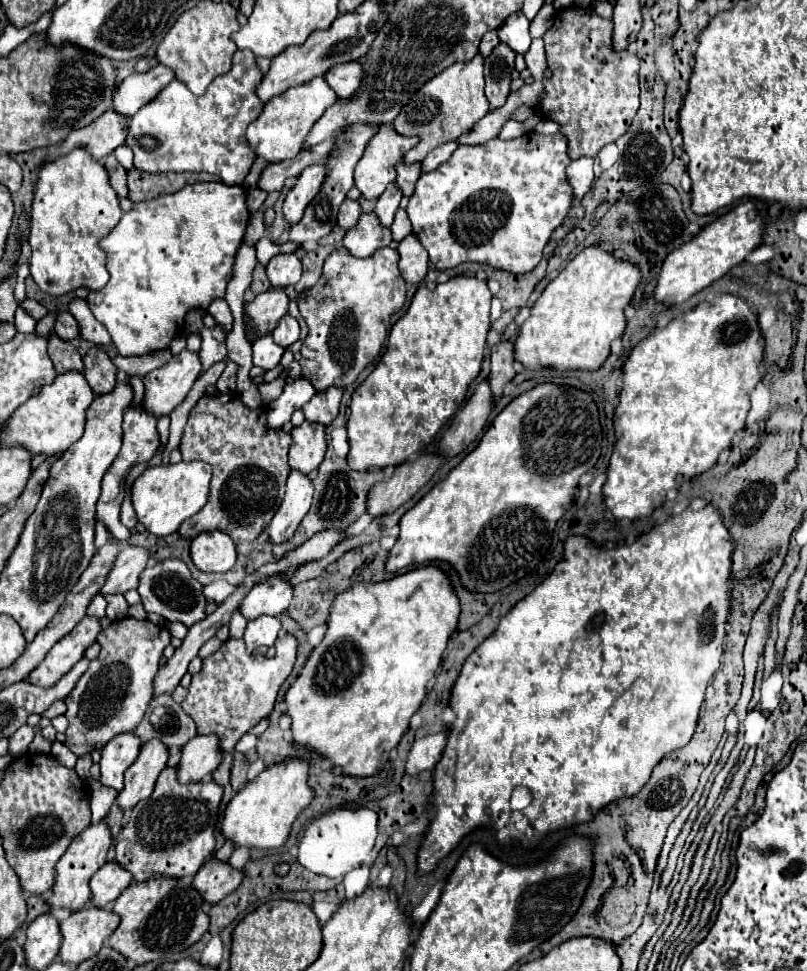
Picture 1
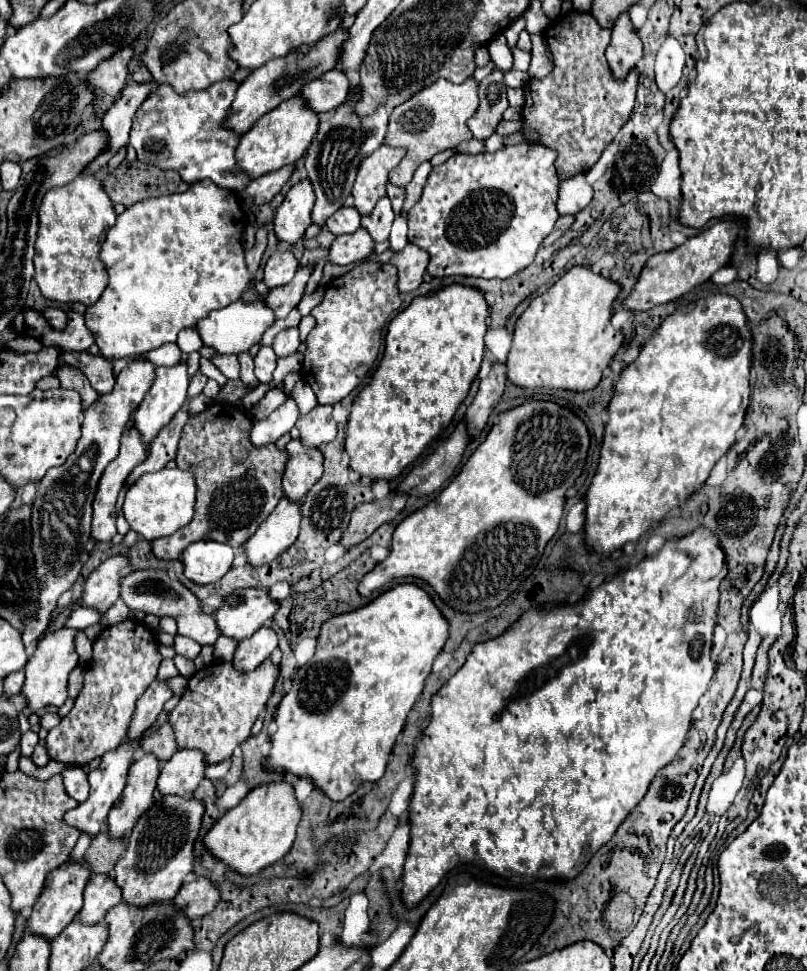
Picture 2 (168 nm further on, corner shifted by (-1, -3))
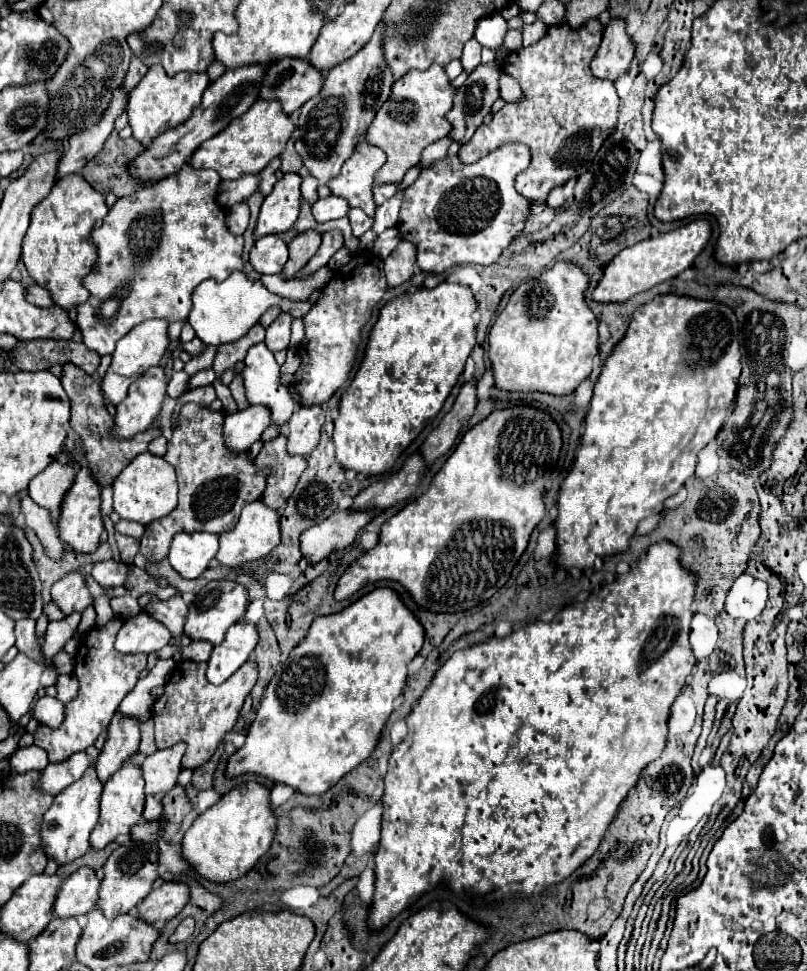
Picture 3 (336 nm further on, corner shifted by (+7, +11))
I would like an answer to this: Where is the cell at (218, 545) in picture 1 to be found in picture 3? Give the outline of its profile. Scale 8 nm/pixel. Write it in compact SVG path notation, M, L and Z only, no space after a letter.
M177 533L169 549L169 563L185 579L199 577L217 555L219 539L215 533Z

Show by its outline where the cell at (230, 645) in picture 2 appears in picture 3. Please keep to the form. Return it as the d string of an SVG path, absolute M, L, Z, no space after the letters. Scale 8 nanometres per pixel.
M191 641L191 643L183 649L183 659L207 661L211 651L213 651L213 643L209 643L209 641Z

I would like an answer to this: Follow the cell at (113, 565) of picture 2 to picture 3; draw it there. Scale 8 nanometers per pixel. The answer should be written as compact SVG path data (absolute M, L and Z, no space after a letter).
M81 569L67 573L63 579L59 579L51 589L53 601L61 607L65 615L71 615L73 611L83 611L87 605L91 605L91 593L85 581L85 573Z

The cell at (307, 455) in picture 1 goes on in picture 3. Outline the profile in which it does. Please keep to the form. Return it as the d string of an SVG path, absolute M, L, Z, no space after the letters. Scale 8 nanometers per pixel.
M279 435L263 445L261 453L255 457L255 463L257 467L271 467L267 489L261 499L271 509L281 509L305 471L305 457L291 455L287 451L287 437Z

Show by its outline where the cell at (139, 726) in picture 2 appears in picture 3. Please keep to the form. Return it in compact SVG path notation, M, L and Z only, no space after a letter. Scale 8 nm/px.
M113 717L109 723L109 737L101 755L97 757L97 775L105 783L125 759L137 753L139 747L139 721L125 721L125 717Z

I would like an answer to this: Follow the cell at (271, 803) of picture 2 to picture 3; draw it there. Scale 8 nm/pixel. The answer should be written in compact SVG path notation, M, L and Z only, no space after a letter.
M255 781L237 785L219 803L201 813L183 837L183 857L195 871L213 883L227 883L243 877L263 857L275 837L277 819L271 807L271 791Z

